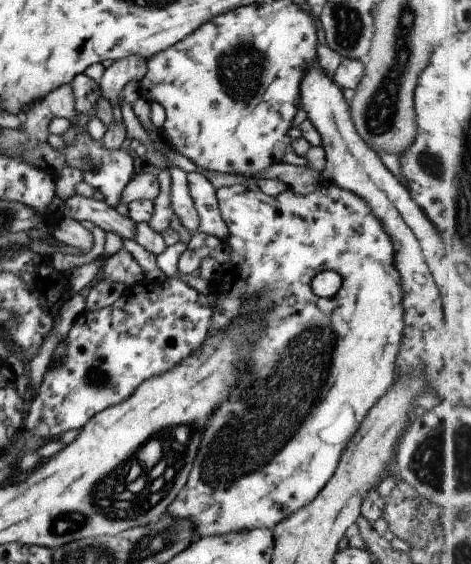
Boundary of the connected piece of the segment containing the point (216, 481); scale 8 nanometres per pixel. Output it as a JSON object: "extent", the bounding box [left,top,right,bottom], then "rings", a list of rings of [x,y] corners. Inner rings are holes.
{"extent":[169,184,403,542],"rings":[[[235,184],[221,187],[221,189],[216,189],[215,193],[217,193],[221,217],[229,229],[229,239],[225,242],[229,245],[229,261],[220,265],[221,269],[214,279],[216,292],[212,298],[215,299],[215,309],[212,309],[210,335],[216,331],[225,331],[227,325],[241,319],[241,315],[251,317],[251,311],[253,311],[253,315],[255,313],[259,315],[261,331],[259,331],[259,339],[251,345],[249,355],[243,361],[243,369],[239,371],[237,385],[231,391],[229,399],[225,399],[215,409],[215,413],[209,417],[209,423],[201,435],[201,445],[199,445],[199,451],[195,455],[193,469],[188,475],[189,481],[185,483],[185,489],[181,489],[181,493],[177,495],[177,499],[169,507],[171,515],[175,513],[179,519],[189,519],[193,523],[193,527],[195,527],[193,542],[206,537],[227,535],[227,533],[241,531],[241,529],[251,529],[251,527],[269,527],[271,529],[281,519],[285,519],[289,513],[297,511],[303,505],[307,505],[309,501],[313,501],[315,495],[321,491],[321,487],[325,487],[325,483],[329,481],[329,477],[337,469],[341,453],[349,445],[351,437],[357,433],[363,417],[393,385],[397,374],[395,355],[399,353],[399,345],[401,345],[401,337],[403,337],[403,307],[401,307],[403,291],[401,291],[399,273],[397,273],[397,269],[393,269],[392,241],[390,237],[387,237],[379,219],[373,215],[373,211],[369,209],[369,205],[365,203],[364,199],[333,184],[323,184],[321,189],[317,189],[315,193],[309,195],[295,193],[288,187],[277,196],[269,196],[254,184]],[[321,271],[335,271],[341,276],[342,284],[335,295],[319,297],[313,293],[311,281]],[[249,297],[259,299],[259,303],[255,309],[249,309],[249,313],[243,313],[243,303],[247,303]]]}

